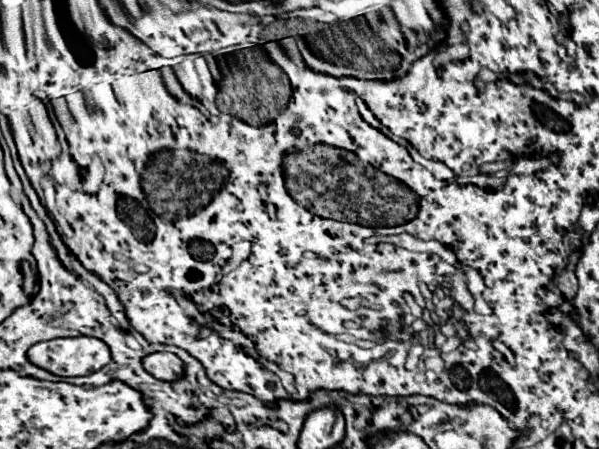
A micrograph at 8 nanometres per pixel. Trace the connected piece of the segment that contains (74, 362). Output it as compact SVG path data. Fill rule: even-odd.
M54 338L34 344L28 360L58 376L88 376L110 362L110 348L98 338Z

